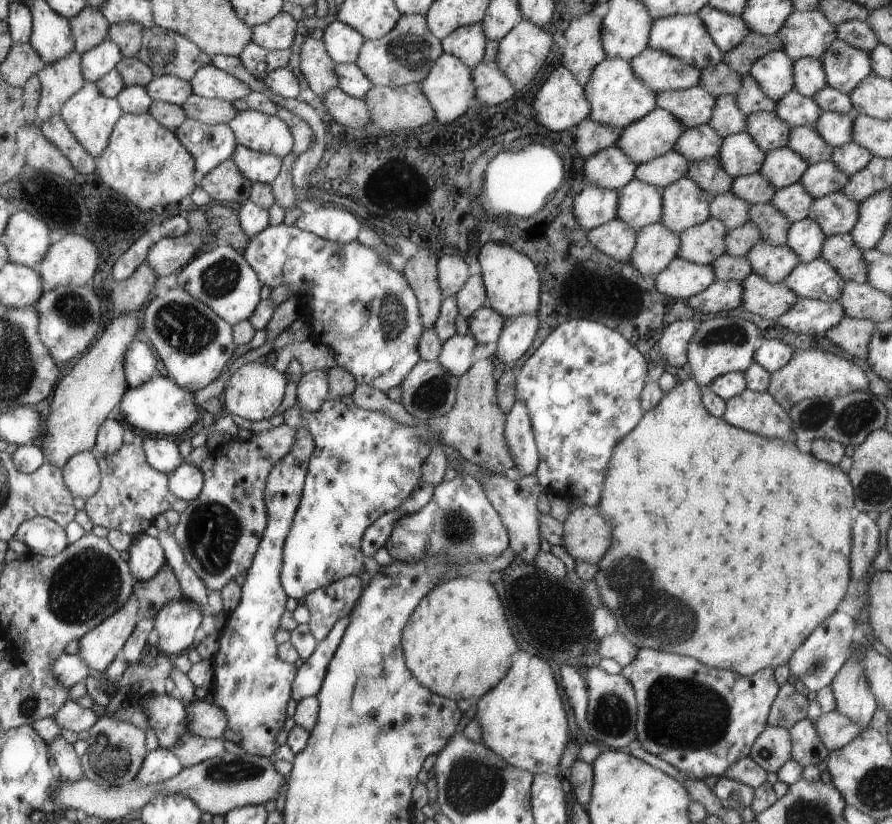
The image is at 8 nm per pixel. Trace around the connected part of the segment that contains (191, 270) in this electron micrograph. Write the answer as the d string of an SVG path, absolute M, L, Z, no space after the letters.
M216 246L210 252L194 257L177 273L177 284L183 286L231 326L249 320L262 300L263 286L256 271L244 260L243 254L231 246Z

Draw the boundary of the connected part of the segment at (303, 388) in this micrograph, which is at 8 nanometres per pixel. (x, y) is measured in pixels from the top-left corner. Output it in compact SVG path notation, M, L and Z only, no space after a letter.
M325 370L303 373L296 386L297 409L316 412L321 409L324 402L332 399Z

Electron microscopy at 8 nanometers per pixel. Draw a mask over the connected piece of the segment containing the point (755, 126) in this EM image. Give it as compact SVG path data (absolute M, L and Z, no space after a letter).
M757 112L747 116L745 132L767 153L787 146L791 128L774 112Z

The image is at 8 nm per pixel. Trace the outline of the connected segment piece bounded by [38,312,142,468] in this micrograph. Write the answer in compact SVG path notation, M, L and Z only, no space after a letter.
M135 314L111 316L108 327L88 354L78 358L74 370L57 382L46 416L45 433L38 442L46 463L62 468L75 454L94 450L102 424L118 410L130 387L125 374L125 354L129 346L138 340L137 328L142 328L142 319L136 318Z

